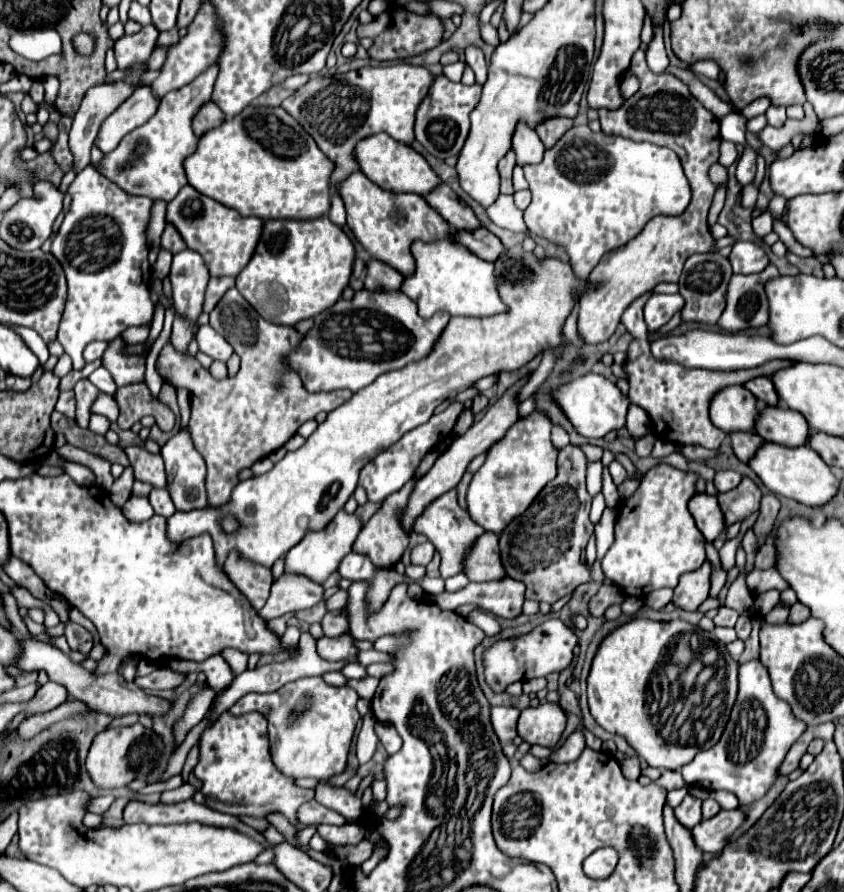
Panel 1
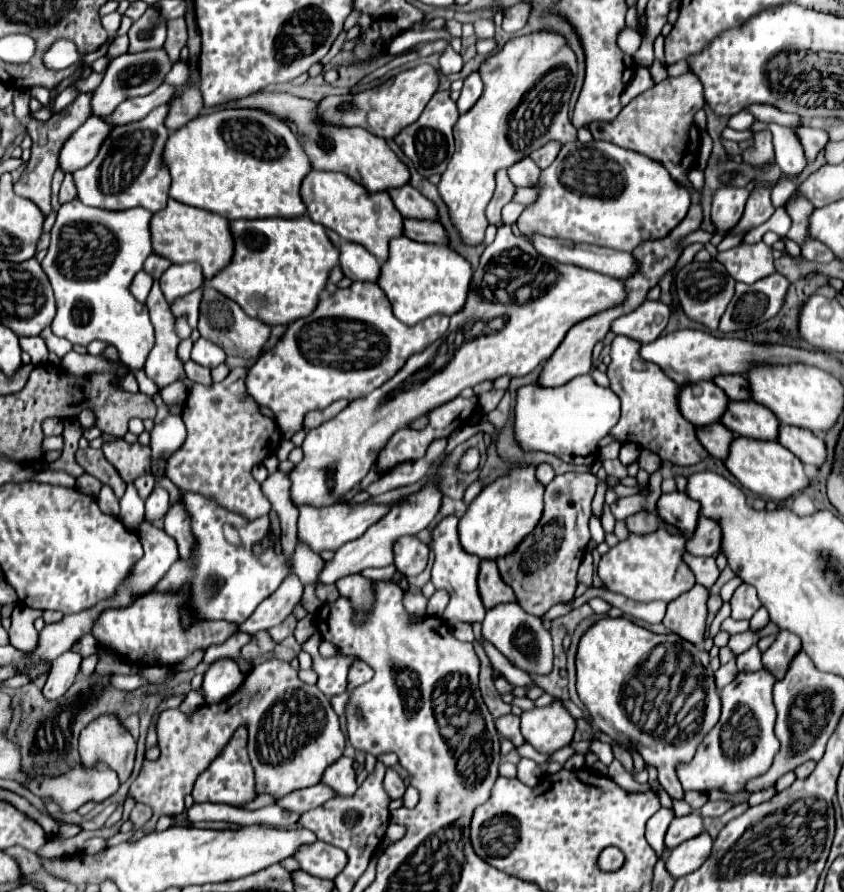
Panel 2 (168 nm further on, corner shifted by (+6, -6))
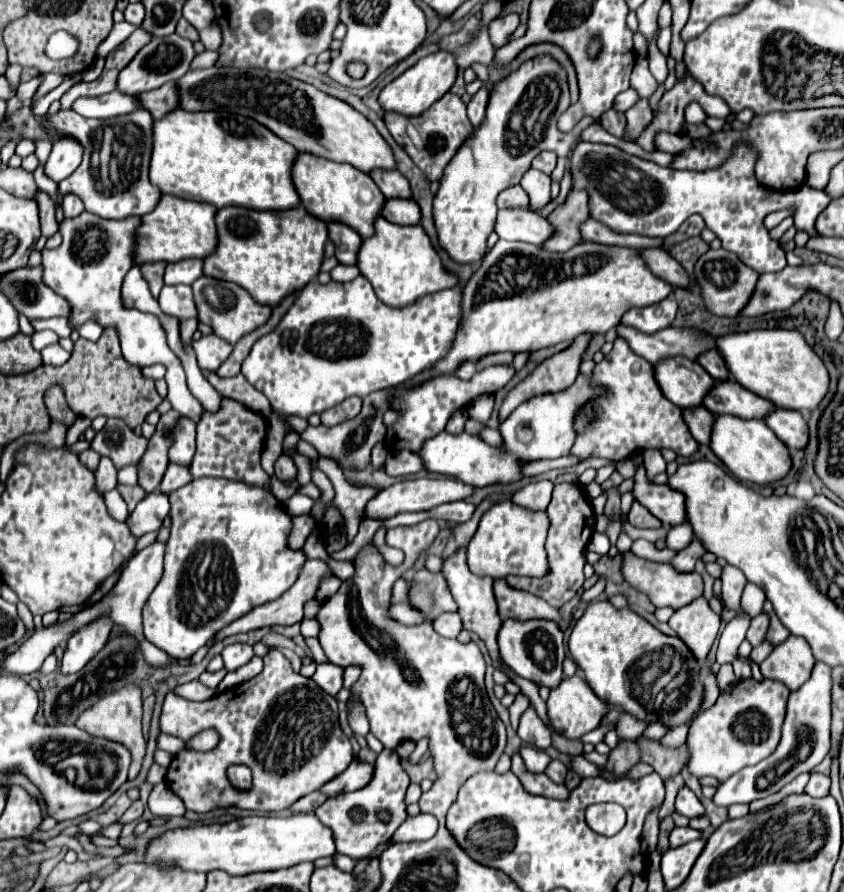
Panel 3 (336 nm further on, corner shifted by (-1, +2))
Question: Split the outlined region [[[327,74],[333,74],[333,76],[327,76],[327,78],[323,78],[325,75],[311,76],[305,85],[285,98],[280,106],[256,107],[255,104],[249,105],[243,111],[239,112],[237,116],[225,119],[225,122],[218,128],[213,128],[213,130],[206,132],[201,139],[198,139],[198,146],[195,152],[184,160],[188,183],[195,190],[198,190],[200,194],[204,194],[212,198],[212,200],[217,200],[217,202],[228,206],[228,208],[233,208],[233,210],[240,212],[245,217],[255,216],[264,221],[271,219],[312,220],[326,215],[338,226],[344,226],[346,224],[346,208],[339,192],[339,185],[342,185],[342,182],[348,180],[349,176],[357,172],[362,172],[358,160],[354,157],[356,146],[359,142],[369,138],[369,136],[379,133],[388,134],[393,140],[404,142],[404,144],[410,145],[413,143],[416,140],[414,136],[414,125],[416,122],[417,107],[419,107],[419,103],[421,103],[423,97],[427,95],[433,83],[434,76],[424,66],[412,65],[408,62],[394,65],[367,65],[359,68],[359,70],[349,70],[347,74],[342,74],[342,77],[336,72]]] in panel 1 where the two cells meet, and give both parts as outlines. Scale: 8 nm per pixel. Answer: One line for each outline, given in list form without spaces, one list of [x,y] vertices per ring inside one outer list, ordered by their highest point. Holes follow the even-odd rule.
[[[408,62],[394,65],[367,65],[359,68],[359,70],[349,70],[347,74],[342,74],[342,77],[336,72],[327,74],[333,74],[333,76],[327,76],[327,78],[323,78],[325,75],[311,76],[305,85],[285,98],[280,107],[302,125],[304,130],[313,137],[319,149],[330,160],[335,161],[336,168],[330,179],[331,209],[326,216],[342,227],[346,224],[346,208],[339,192],[339,185],[348,180],[349,176],[362,172],[358,160],[354,157],[356,146],[369,136],[379,133],[388,134],[393,140],[404,142],[404,144],[413,143],[416,140],[414,125],[417,107],[419,107],[423,97],[427,95],[434,76],[424,66],[412,65]]]
[[[255,104],[233,118],[225,119],[218,128],[198,139],[195,152],[184,160],[188,183],[212,200],[233,208],[241,215],[261,220],[312,220],[329,213],[331,209],[330,179],[335,161],[319,149],[315,140],[283,108],[256,107]]]

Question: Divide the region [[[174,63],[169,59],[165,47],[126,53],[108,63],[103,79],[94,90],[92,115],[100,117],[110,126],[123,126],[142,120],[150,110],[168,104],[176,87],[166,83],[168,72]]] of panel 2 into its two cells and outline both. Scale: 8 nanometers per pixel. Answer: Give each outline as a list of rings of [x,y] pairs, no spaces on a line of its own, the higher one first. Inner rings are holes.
[[[165,47],[145,50],[142,52],[126,53],[108,63],[103,79],[94,90],[91,107],[92,115],[106,116],[112,114],[117,105],[125,99],[152,94],[161,84],[166,83],[168,72],[174,63],[169,59]]]
[[[167,83],[161,84],[152,94],[125,99],[124,102],[117,105],[112,114],[100,116],[100,119],[102,122],[106,122],[106,125],[114,127],[142,120],[150,110],[168,104],[174,90],[176,87]]]

